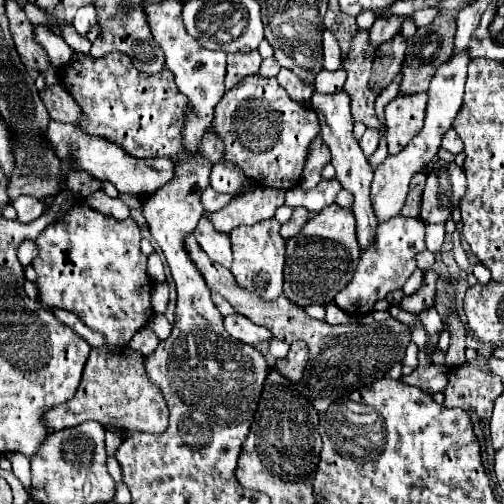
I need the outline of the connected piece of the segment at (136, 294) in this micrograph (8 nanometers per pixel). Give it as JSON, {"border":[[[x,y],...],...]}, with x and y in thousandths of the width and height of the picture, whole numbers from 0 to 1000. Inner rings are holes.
{"border":[[[149,401],[117,437],[101,440],[77,468],[77,508],[65,516],[65,532],[73,540],[77,595],[89,611],[125,611],[157,627],[181,655],[208,667],[216,687],[256,687],[260,671],[292,647],[304,627],[300,611],[300,552],[292,548],[292,508],[284,508],[280,492],[280,460],[264,433],[244,440],[185,417],[173,401]]]}

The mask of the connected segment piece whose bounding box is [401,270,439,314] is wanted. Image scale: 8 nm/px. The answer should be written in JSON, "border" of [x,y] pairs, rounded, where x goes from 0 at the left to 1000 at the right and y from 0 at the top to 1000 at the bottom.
{"border":[[[843,536],[839,540],[839,563],[831,567],[831,575],[815,587],[804,587],[796,595],[796,611],[819,623],[835,623],[839,615],[847,615],[851,607],[859,607],[863,599],[863,567],[867,567],[867,544],[859,536]]]}

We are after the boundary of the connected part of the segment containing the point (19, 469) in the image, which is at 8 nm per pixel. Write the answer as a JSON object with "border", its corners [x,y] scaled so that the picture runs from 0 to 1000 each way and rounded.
{"border":[[[18,901],[14,909],[22,913],[26,940],[42,952],[46,968],[50,968],[54,980],[62,984],[62,980],[65,980],[65,968],[62,968],[62,929],[58,929],[58,913],[46,909],[46,901]]]}

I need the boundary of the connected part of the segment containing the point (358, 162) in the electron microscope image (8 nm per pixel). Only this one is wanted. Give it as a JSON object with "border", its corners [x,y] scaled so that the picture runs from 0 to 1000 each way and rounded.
{"border":[[[665,183],[665,187],[621,187],[617,194],[617,210],[621,218],[633,226],[633,246],[637,246],[637,274],[649,286],[649,294],[657,298],[657,325],[669,337],[669,357],[677,361],[677,369],[692,381],[700,381],[704,401],[700,401],[700,425],[712,437],[720,437],[720,425],[740,425],[740,413],[732,405],[732,385],[736,385],[736,361],[740,361],[740,333],[732,329],[720,298],[712,294],[704,270],[700,270],[700,234],[692,222],[692,194],[688,187]]]}

